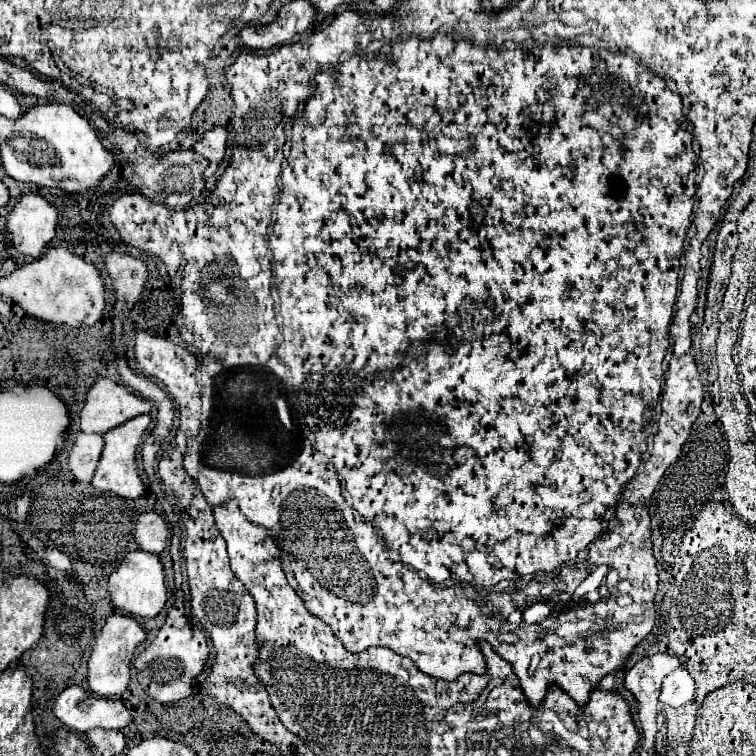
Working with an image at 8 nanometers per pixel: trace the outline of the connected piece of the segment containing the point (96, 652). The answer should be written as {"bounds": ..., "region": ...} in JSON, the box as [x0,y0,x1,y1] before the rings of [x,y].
{"bounds":[88,615,146,697],"region":[[[110,615],[92,647],[90,659],[88,659],[88,687],[92,693],[100,697],[114,697],[126,691],[128,679],[130,679],[130,661],[134,657],[134,649],[138,643],[146,639],[144,629],[128,615]]]}

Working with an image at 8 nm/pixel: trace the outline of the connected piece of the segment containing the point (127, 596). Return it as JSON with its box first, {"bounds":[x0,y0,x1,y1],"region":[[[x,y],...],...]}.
{"bounds":[108,551,168,617],"region":[[[130,551],[122,563],[108,575],[108,593],[112,597],[112,605],[124,613],[134,617],[156,617],[168,597],[168,589],[164,583],[164,569],[154,553]]]}

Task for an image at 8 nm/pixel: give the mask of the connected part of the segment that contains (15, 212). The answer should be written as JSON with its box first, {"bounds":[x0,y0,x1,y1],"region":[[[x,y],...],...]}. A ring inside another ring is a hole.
{"bounds":[6,193,56,259],"region":[[[38,193],[20,195],[14,209],[6,215],[6,229],[12,235],[14,249],[34,259],[38,259],[48,241],[54,239],[56,223],[56,209]]]}

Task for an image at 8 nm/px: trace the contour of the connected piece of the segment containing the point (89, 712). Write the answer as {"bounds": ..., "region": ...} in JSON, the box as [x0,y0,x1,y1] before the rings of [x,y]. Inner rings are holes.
{"bounds":[54,685,132,733],"region":[[[78,685],[66,687],[54,701],[54,717],[66,727],[86,733],[90,729],[124,729],[132,723],[130,711],[122,701],[96,699]]]}

